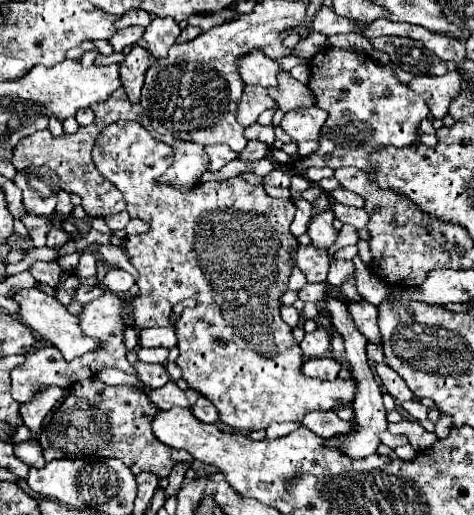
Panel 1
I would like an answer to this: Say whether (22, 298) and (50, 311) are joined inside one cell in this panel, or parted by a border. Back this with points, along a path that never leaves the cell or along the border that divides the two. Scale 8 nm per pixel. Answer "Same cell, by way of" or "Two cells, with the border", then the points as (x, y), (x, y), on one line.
Same cell, by way of (36, 307)

